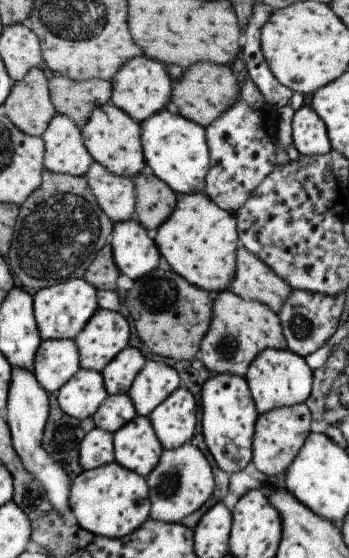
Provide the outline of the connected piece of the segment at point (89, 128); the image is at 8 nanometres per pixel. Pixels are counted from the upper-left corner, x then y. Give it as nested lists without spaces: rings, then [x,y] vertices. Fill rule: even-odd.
[[[111,104],[92,109],[86,123],[80,128],[80,134],[84,148],[93,162],[102,165],[109,173],[132,179],[146,170],[140,142],[140,125]]]

